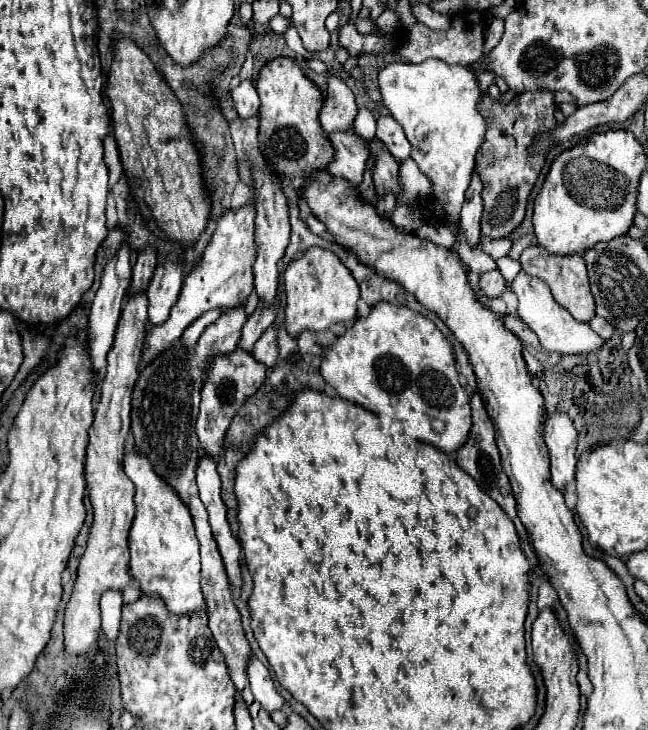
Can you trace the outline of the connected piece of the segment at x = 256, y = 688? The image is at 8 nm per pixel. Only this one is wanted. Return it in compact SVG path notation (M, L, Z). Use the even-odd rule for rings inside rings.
M250 655L248 665L246 665L246 673L250 679L250 689L256 697L256 701L266 709L266 711L276 711L284 707L284 699L276 693L274 683L270 679L268 667L262 665L262 661L254 655Z

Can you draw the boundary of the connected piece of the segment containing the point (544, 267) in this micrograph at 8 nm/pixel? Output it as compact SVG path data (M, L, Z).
M530 245L522 251L522 257L520 257L520 263L522 263L522 269L528 273L528 275L534 275L542 281L546 281L550 285L550 291L556 299L556 303L564 309L570 311L570 315L576 319L576 321L584 321L588 323L594 315L594 297L590 293L590 285L588 285L588 271L586 271L586 265L584 265L584 259L582 255L552 255L548 253L544 247L540 245Z

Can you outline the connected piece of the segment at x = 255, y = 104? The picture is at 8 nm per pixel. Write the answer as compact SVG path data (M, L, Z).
M242 81L236 89L230 91L230 95L234 99L234 107L236 107L240 119L248 119L248 117L258 115L260 97L258 97L252 81Z

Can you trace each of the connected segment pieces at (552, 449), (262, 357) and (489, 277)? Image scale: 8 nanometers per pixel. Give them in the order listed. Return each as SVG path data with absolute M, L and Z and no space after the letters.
M568 413L548 415L544 421L542 437L550 453L550 471L552 483L556 489L562 489L576 475L576 429Z
M268 327L262 333L260 341L256 341L256 345L254 345L252 355L254 355L256 361L266 365L268 369L278 361L278 347L276 347L276 331L274 331L274 327Z
M488 271L480 277L480 291L486 295L486 297L500 297L502 291L506 289L506 281L504 277L500 275L500 271Z

